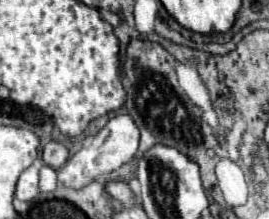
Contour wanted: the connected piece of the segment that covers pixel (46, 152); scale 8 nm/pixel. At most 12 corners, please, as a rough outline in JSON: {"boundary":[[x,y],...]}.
{"boundary":[[61,142],[43,148],[43,162],[61,168],[69,150]]}

